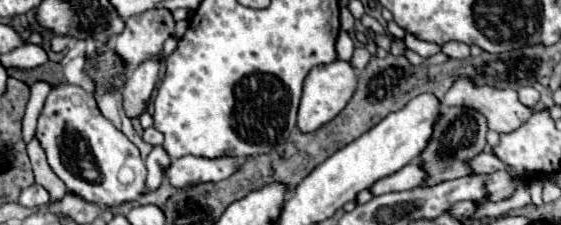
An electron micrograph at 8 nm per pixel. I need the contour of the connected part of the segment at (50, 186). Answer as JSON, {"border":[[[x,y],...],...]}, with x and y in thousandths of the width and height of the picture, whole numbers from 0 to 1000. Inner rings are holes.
{"border":[[[64,613],[50,640],[50,693],[53,693],[53,720],[57,720],[64,818],[75,818],[89,853],[89,871],[93,871],[89,889],[93,898],[107,889],[121,844],[118,844],[114,809],[89,756],[86,720],[82,720],[82,693],[78,693],[78,667],[71,658]]]}

